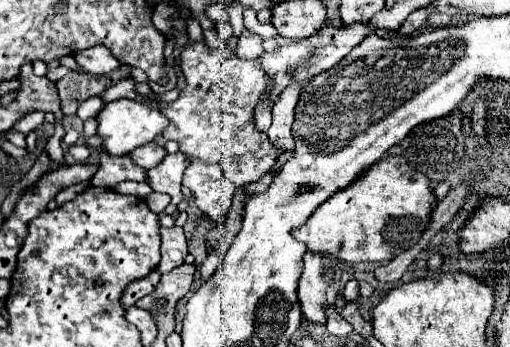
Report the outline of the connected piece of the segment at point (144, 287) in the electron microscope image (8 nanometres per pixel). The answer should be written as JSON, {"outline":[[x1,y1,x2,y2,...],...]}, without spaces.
{"outline":[[152,272,150,278,142,278,142,280,136,280,136,282,128,284,126,290,124,290,124,296,122,296,122,304,124,304,126,308,130,308,130,306,134,306,140,298,152,294,152,292,156,290,158,282,160,282,160,276,162,276,160,272]]}

